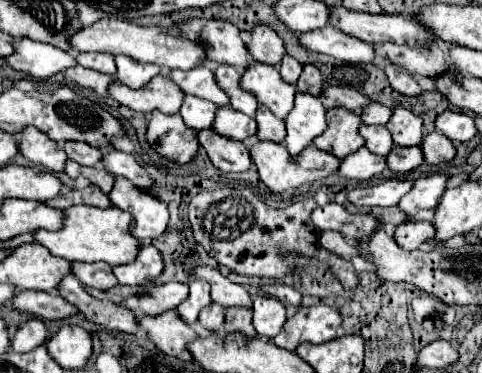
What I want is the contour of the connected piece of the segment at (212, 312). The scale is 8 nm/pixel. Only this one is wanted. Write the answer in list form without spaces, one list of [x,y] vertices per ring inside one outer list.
[[[212,303],[212,307],[208,307],[208,309],[204,309],[204,311],[200,313],[198,323],[200,323],[202,327],[210,329],[210,331],[220,331],[222,325],[224,325],[224,319],[226,319],[226,317],[224,317],[224,307]]]

